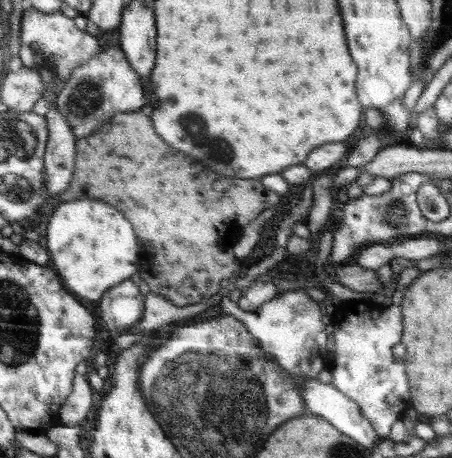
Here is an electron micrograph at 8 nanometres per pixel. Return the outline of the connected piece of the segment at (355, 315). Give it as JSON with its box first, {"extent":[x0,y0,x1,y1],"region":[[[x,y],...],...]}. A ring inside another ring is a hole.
{"extent":[331,302,410,438],"region":[[[342,302],[337,305],[333,316],[334,357],[331,368],[333,376],[331,384],[342,391],[350,400],[358,404],[362,414],[372,424],[374,432],[381,438],[390,433],[390,426],[398,422],[400,414],[410,408],[410,384],[404,370],[402,360],[394,360],[392,346],[402,338],[403,308],[390,304],[388,307],[378,306],[371,302]]]}

